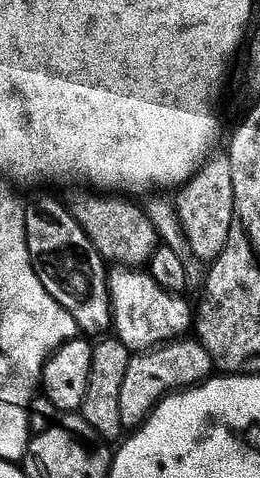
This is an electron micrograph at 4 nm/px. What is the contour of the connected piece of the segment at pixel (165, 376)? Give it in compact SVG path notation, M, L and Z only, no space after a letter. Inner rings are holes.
M174 340L158 349L141 352L131 358L129 371L126 379L123 380L121 396L121 414L126 427L140 427L145 419L149 417L154 405L160 402L162 398L188 387L198 387L214 377L215 363L212 356L208 354L207 348L201 346L197 340L185 341Z

